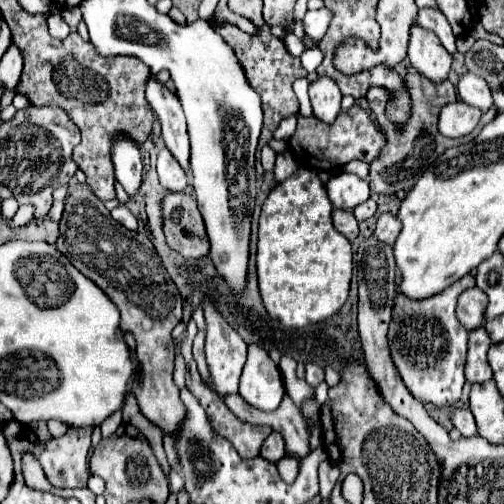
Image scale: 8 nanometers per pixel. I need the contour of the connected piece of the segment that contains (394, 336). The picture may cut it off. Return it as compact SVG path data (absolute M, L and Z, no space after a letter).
M397 273L395 277L397 295L395 295L395 305L391 313L389 331L387 331L391 359L405 387L411 391L411 395L417 401L431 403L435 407L455 405L461 399L461 389L465 383L463 365L465 365L467 337L469 337L469 331L455 317L455 305L457 305L457 297L465 289L475 287L475 277L469 273L467 277L455 281L455 285L449 285L443 293L437 293L435 297L427 297L425 301L411 301L409 297L403 297L399 293L399 281L401 275Z

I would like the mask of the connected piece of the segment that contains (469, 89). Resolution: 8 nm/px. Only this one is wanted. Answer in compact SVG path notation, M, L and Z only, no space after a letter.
M473 73L461 75L461 79L457 83L457 93L459 93L461 101L465 101L471 107L481 109L483 113L493 105L491 91L487 89L487 83Z

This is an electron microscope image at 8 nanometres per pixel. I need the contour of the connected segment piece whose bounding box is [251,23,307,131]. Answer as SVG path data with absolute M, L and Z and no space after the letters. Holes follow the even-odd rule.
M265 23L257 27L259 27L259 33L251 35L251 85L259 85L259 89L255 91L261 95L261 101L263 101L265 127L275 131L279 121L299 111L299 101L293 93L293 81L299 77L307 77L307 71L303 69L299 57L289 55L283 41L271 35ZM275 53L279 53L279 57L275 57Z

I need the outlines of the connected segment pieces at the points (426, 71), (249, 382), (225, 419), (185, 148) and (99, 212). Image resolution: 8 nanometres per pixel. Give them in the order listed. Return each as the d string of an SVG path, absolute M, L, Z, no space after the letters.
M417 21L411 27L411 39L409 39L409 61L415 71L425 75L427 79L439 83L447 79L451 71L451 57L443 49L439 37L431 33L429 29L423 29L417 25Z
M249 345L239 395L261 411L275 411L285 397L285 383L279 367L259 345Z
M191 319L189 321L189 325L187 325L187 331L185 331L185 339L183 339L183 343L181 343L181 353L183 353L183 357L185 357L185 361L187 361L187 371L189 371L189 381L187 381L187 389L199 399L199 403L201 403L201 407L207 411L207 419L209 419L209 423L211 423L211 427L215 429L215 433L219 433L221 437L225 437L225 439L229 439L231 443L233 443L233 447L237 449L237 453L243 457L243 459L253 459L253 457L257 457L259 455L259 449L261 449L261 443L265 441L265 437L269 437L271 435L271 427L255 427L255 425L251 425L251 423L245 423L245 421L241 421L239 417L235 417L233 413L231 413L231 409L223 403L223 399L219 399L215 393L211 393L211 389L207 389L207 383L201 379L201 375L199 375L199 371L197 371L197 365L195 365L195 361L193 361L193 355L191 355L191 345L193 345L193 339L195 339L195 335L197 335L197 325L195 325L195 321Z
M155 79L147 83L145 95L153 113L161 124L163 139L167 149L175 155L175 159L183 165L185 173L189 175L189 133L181 103L177 101L177 95L171 93L165 85L159 85Z
M85 185L69 193L59 229L57 249L113 299L121 311L121 329L131 331L137 341L135 353L141 363L141 379L135 383L135 397L141 413L157 425L163 435L175 437L187 417L179 389L173 383L171 331L181 321L183 313L183 301L175 283L161 265L151 241L119 225L105 209L103 201Z

